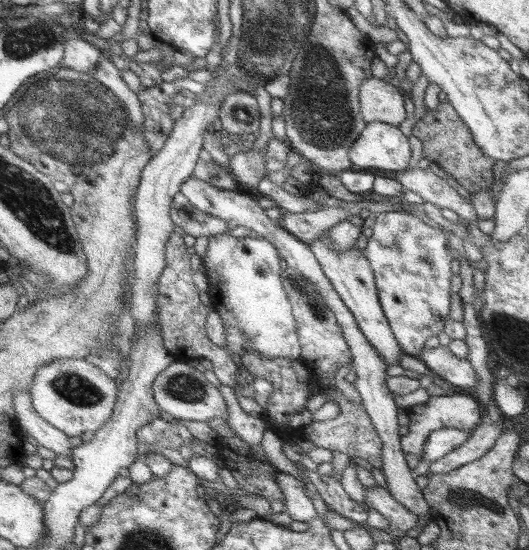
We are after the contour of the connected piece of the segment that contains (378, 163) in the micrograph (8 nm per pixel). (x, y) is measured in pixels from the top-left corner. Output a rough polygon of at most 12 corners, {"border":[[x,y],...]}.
{"border":[[365,124],[347,152],[359,168],[403,172],[403,128]]}

